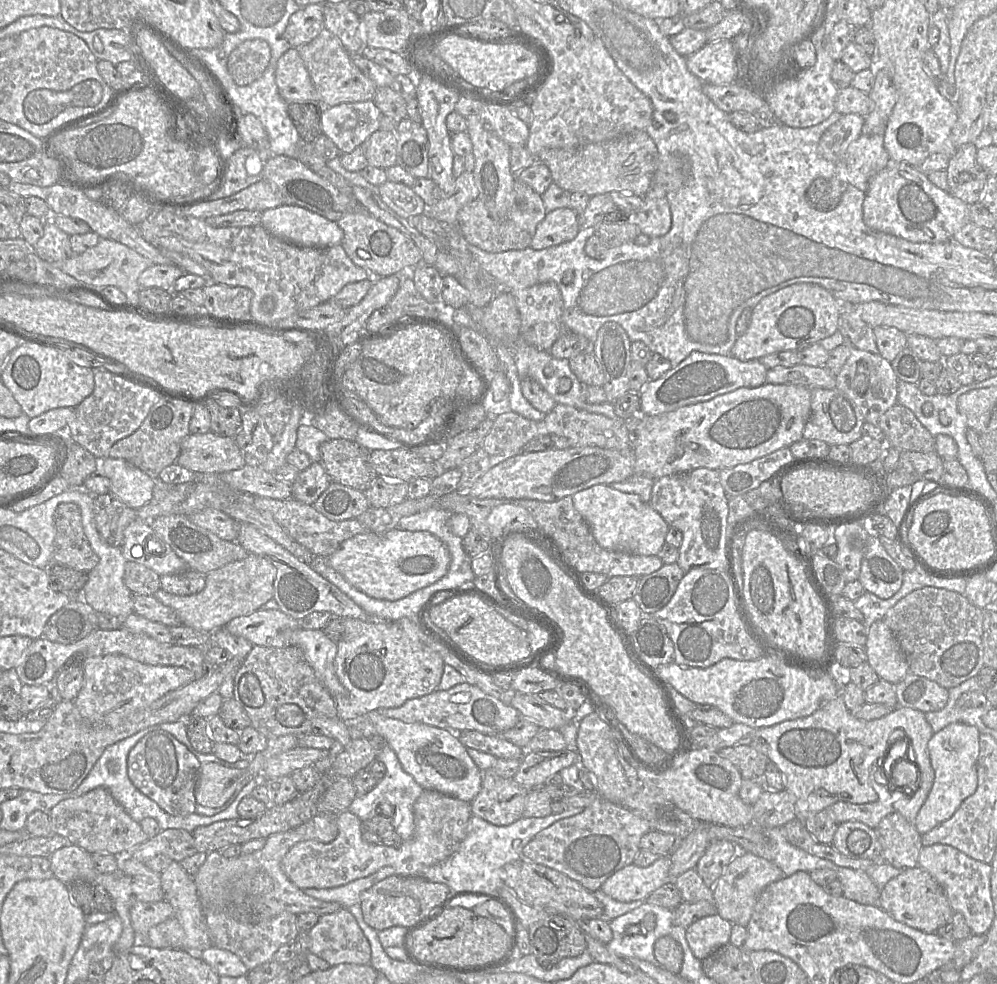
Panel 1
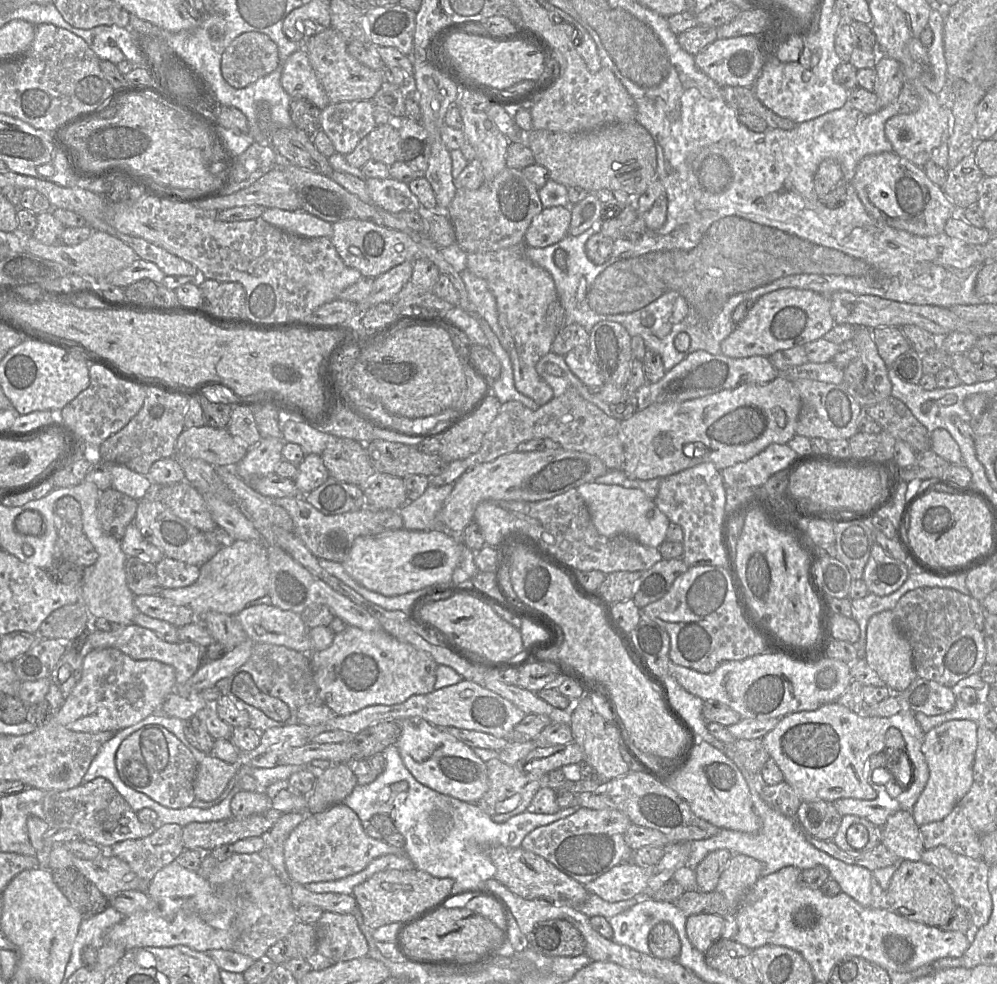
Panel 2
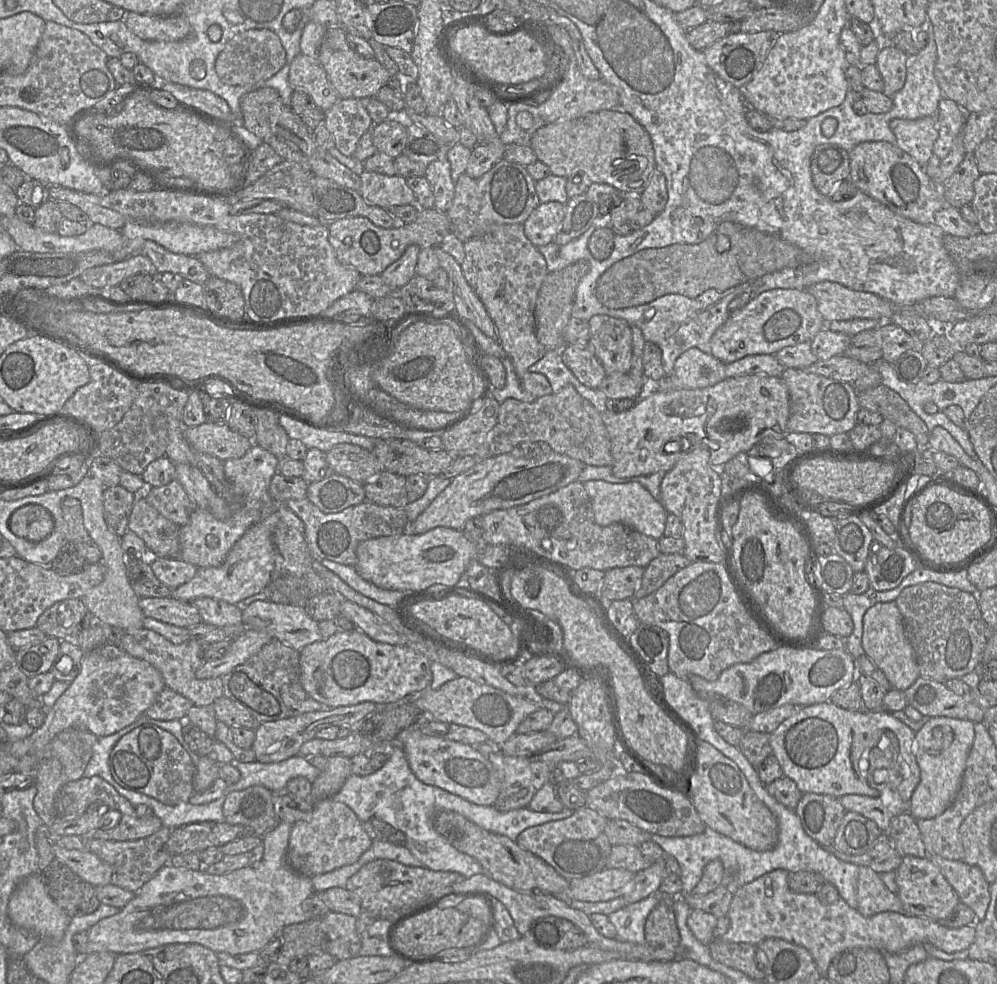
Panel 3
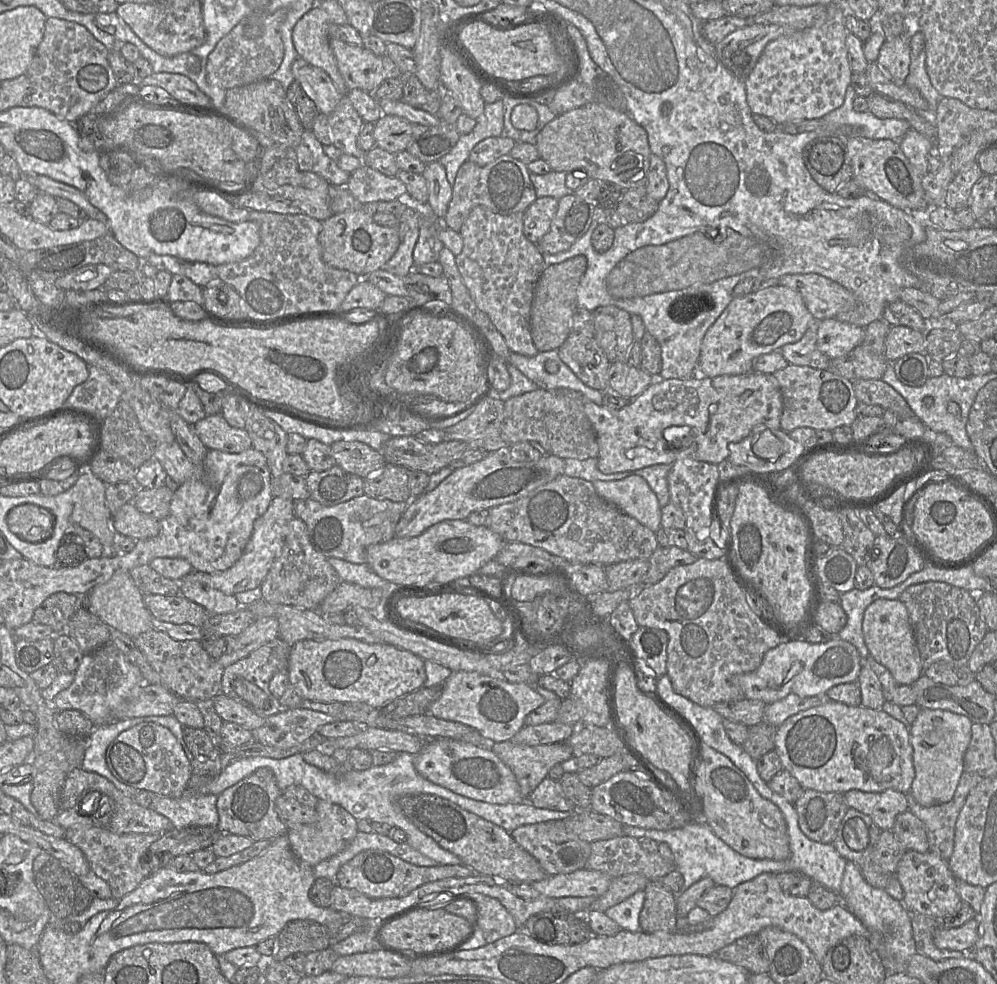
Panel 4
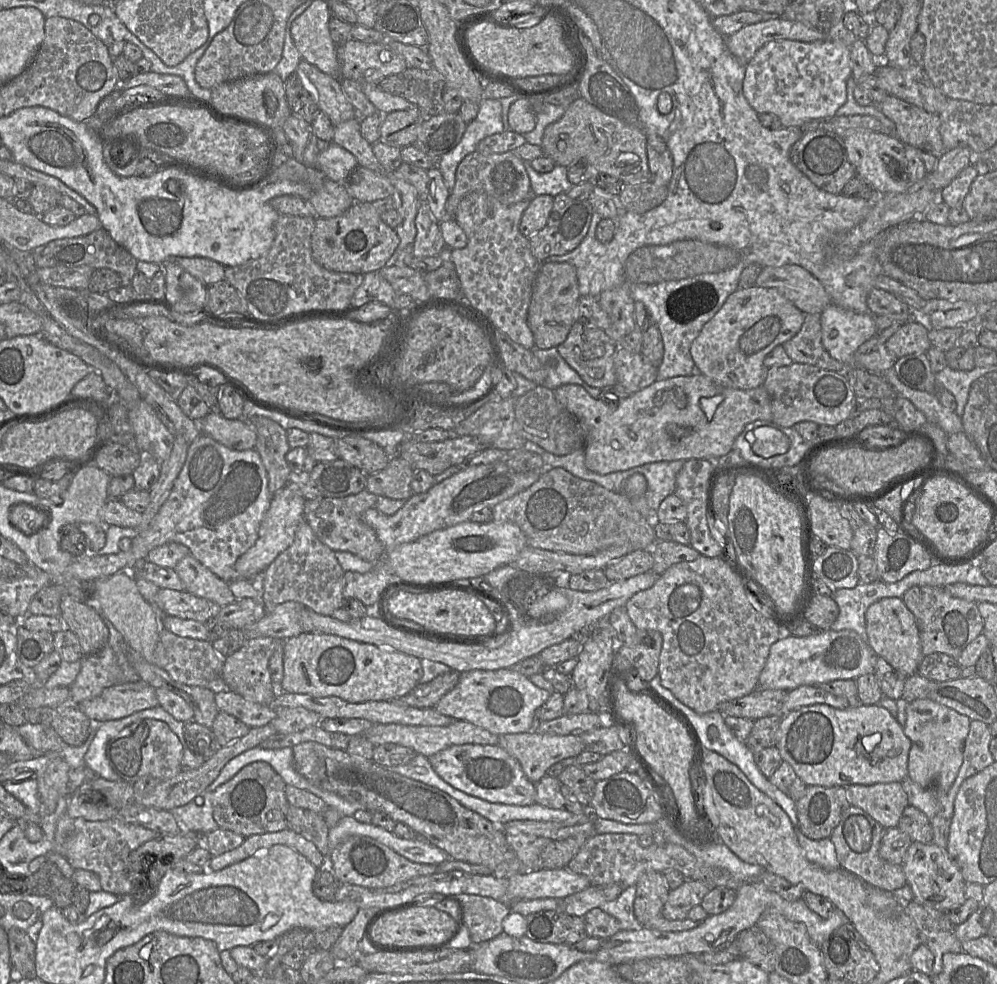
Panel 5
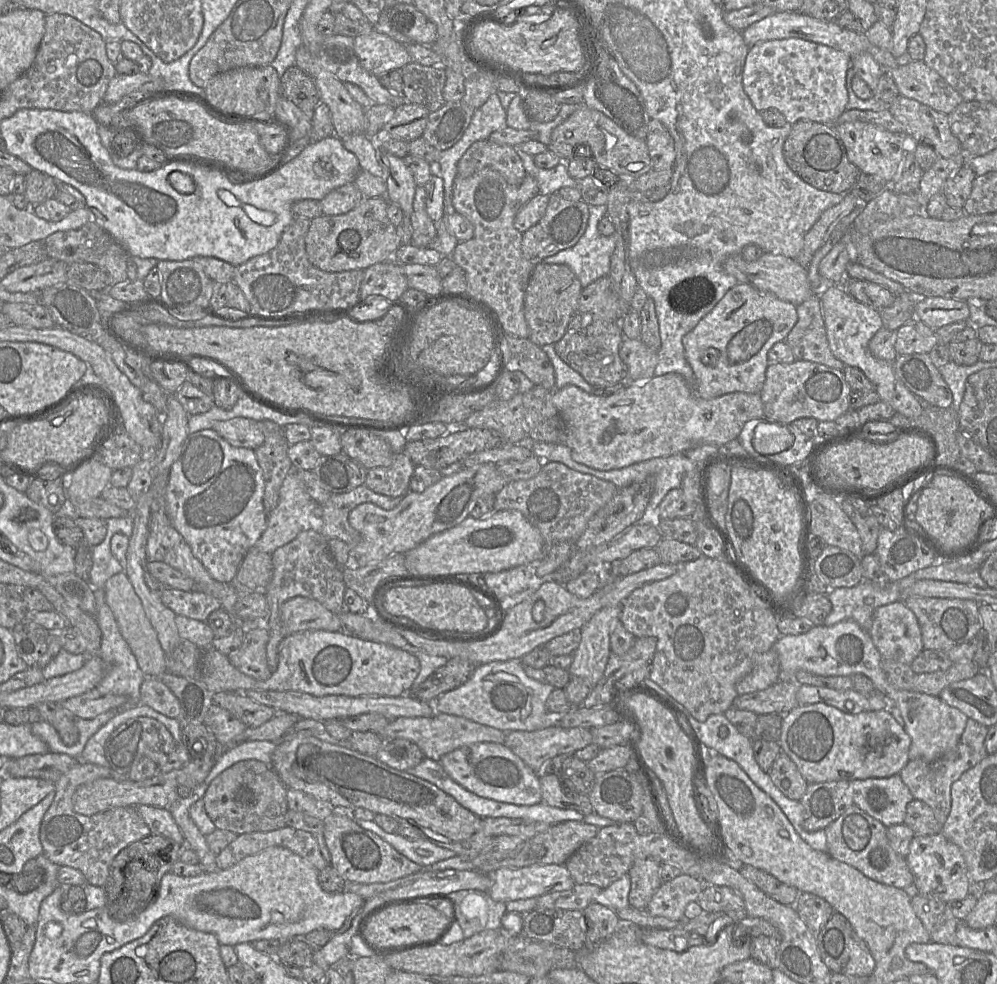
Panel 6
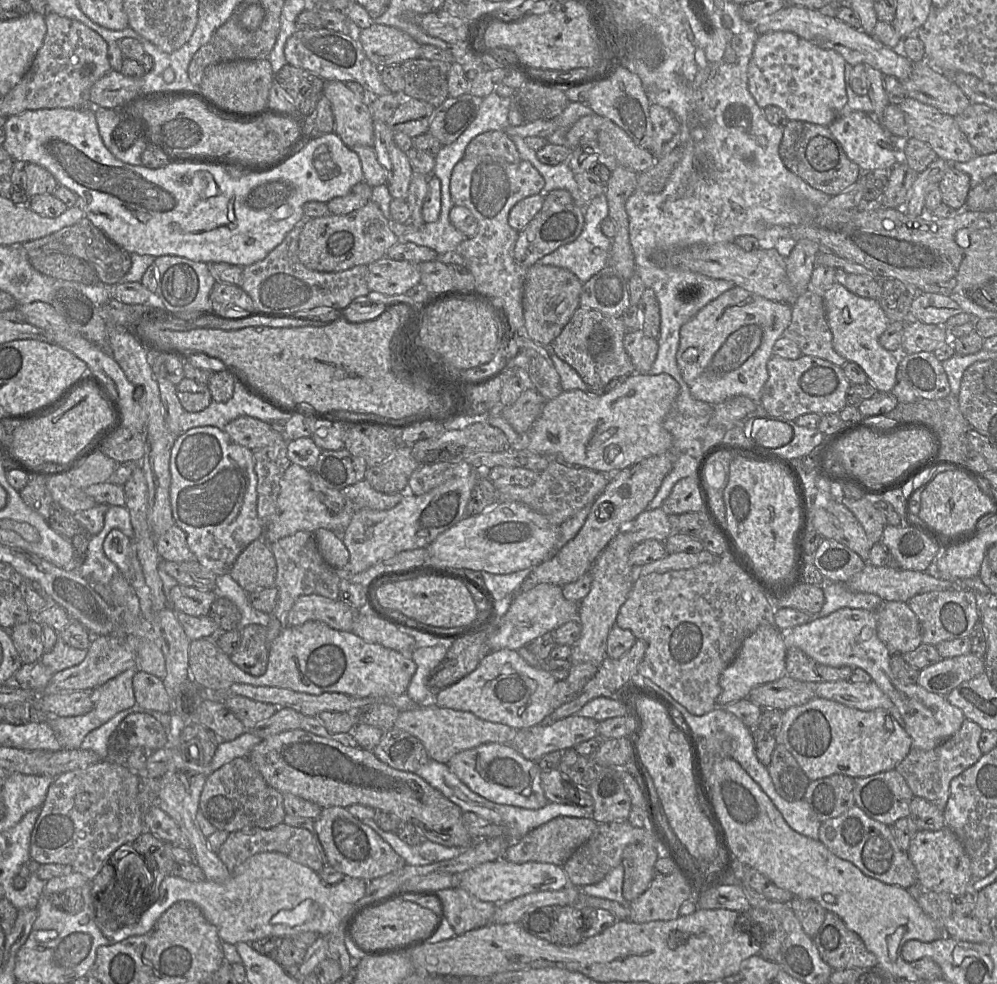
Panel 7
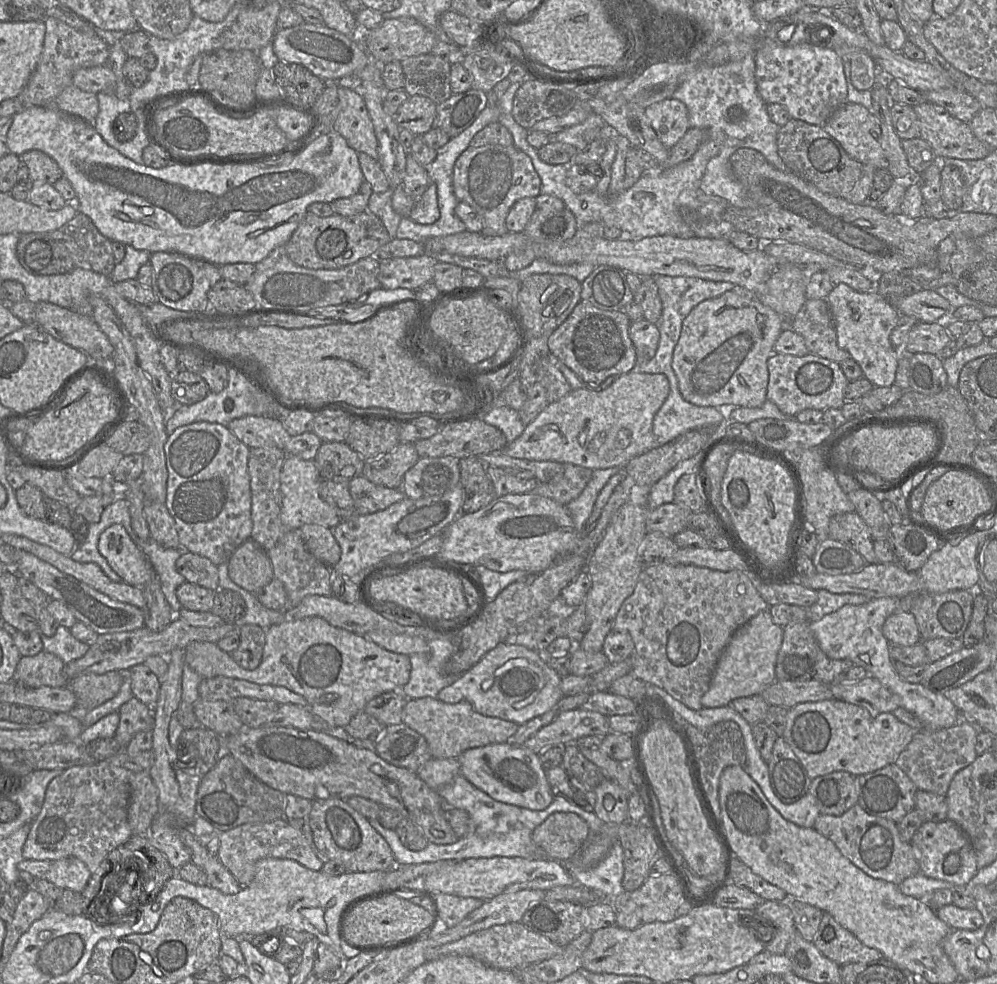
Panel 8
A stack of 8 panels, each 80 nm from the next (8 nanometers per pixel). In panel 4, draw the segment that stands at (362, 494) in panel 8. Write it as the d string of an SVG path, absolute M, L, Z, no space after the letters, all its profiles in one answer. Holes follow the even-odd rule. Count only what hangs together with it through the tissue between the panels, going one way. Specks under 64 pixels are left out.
M363 494L335 506L323 506L311 498L293 501L294 514L307 527L314 548L326 558L354 564L367 564L366 550L371 545L395 538L395 528L407 508L405 502L377 500Z

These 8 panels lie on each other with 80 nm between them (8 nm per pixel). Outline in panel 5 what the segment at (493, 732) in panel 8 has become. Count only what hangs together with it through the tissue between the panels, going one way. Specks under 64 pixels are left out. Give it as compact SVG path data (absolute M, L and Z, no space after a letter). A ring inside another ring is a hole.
M454 720L448 726L412 726L401 724L375 724L363 734L374 746L394 743L412 749L427 758L454 745L480 744L497 745L499 736L486 729L463 720Z

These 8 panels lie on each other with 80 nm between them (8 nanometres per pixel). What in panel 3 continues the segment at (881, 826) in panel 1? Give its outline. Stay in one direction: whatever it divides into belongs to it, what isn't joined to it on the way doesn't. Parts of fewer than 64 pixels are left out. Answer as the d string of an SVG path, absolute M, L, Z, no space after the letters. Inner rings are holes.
M909 811L894 817L887 832L883 833L888 835L902 856L928 857L917 819Z

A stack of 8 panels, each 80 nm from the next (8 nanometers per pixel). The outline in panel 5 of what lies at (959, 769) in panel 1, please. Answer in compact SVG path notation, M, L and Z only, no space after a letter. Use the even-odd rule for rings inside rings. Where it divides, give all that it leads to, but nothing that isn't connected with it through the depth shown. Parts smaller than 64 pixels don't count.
M927 697L909 702L904 726L904 732L911 741L908 777L921 787L934 786L939 790L948 791L963 763L963 749L970 722L967 716Z

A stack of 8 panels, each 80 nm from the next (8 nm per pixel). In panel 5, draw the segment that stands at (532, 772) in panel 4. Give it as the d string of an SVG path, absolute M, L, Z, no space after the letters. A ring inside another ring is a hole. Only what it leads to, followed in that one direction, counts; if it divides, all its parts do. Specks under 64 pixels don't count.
M530 731L500 735L497 745L520 763L524 774L534 784L545 776L547 769L553 764L565 758L575 758L585 750L579 736L540 734Z

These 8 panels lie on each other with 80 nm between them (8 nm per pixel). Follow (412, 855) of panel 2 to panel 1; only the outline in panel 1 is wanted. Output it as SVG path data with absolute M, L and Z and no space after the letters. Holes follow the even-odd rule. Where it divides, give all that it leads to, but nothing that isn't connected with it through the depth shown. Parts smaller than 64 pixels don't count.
M384 745L377 759L385 765L385 776L369 793L356 796L348 810L356 815L362 824L377 814L384 814L389 817L394 831L403 841L407 841L413 836L415 829L413 806L424 789L404 771L396 753L390 746ZM568 808L559 814L546 817L522 817L507 826L496 826L486 820L471 815L467 836L459 848L445 861L426 869L423 877L431 882L443 883L449 887L451 894L480 893L498 894L503 888L503 868L506 864L521 858L524 846L541 830L551 826L558 820L581 813L584 808ZM385 866L370 876L356 879L342 886L323 889L309 888L304 889L304 891L313 898L322 901L337 902L342 908L349 909L354 904L360 904L360 895L363 891L394 874L395 869L393 867Z

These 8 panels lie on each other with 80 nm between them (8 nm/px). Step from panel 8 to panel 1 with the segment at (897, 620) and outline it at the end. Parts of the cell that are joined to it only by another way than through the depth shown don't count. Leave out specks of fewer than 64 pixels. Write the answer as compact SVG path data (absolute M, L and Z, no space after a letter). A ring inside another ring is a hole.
M884 620L870 626L865 650L867 662L880 679L895 685L910 673L900 646Z

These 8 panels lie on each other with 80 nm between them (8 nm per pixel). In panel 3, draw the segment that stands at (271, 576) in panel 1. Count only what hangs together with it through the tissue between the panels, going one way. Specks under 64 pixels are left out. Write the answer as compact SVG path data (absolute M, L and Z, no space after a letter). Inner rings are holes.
M276 512L251 526L235 543L223 563L217 567L198 568L195 576L174 589L171 596L191 603L197 598L213 598L231 604L256 595L265 590L275 567L276 550L272 541L274 528L278 522Z

